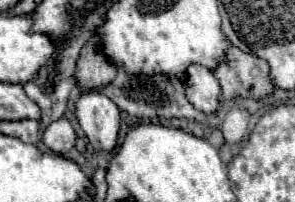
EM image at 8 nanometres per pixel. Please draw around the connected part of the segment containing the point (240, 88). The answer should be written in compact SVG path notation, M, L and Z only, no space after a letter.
M235 45L227 49L227 63L219 65L213 75L219 79L223 89L223 99L231 101L235 97L263 99L273 93L275 85L269 77L269 65L253 53L243 53Z

